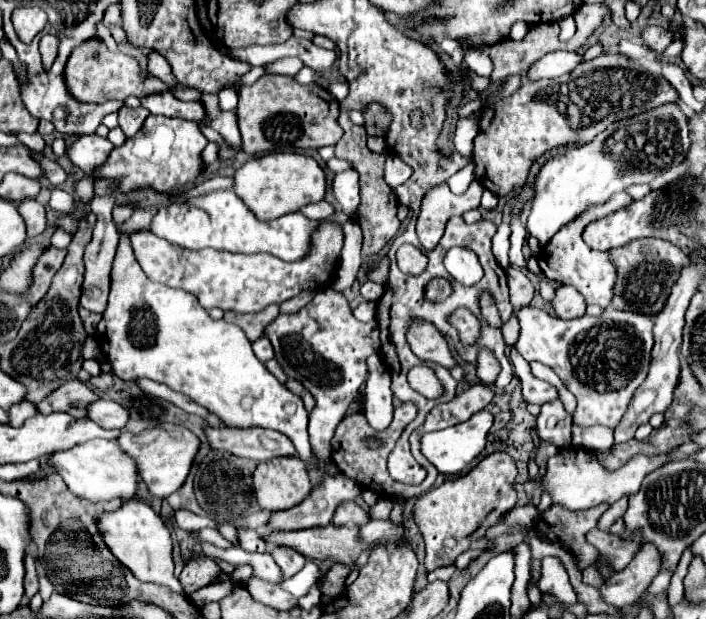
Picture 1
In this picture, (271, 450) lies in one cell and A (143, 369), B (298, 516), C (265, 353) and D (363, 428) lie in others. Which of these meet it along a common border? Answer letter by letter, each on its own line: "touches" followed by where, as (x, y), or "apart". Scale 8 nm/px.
A: touches (270, 429)
B: apart
C: apart
D: apart

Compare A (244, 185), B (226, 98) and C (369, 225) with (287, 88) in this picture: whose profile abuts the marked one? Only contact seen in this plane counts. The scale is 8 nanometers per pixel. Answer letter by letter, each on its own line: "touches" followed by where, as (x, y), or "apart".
A: touches (275, 150)
B: touches (237, 97)
C: touches (340, 127)

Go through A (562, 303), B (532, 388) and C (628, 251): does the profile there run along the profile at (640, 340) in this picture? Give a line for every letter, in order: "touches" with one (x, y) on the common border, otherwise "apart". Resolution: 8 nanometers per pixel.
A: touches (569, 319)
B: touches (519, 354)
C: touches (632, 310)

